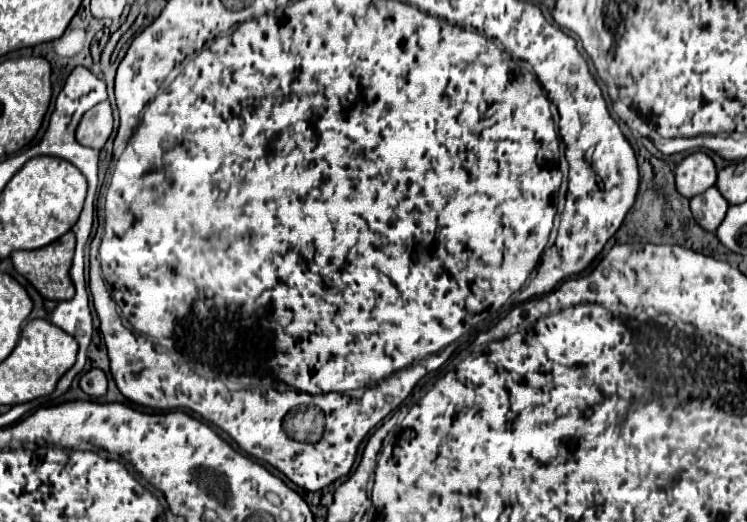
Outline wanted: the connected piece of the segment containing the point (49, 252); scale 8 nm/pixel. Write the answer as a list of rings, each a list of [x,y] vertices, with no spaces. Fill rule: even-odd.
[[[68,231],[60,239],[56,239],[54,243],[50,243],[46,247],[40,247],[34,251],[14,251],[10,255],[10,259],[14,263],[14,269],[22,277],[26,277],[42,297],[52,299],[52,301],[68,301],[74,295],[74,285],[72,285],[70,275],[68,275],[70,265],[72,265],[74,245],[76,245],[76,239],[74,239],[72,231]]]

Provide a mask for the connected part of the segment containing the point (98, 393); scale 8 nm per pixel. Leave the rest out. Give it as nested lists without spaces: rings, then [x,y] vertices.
[[[90,369],[80,377],[80,387],[90,397],[102,397],[106,393],[106,375],[102,369]]]

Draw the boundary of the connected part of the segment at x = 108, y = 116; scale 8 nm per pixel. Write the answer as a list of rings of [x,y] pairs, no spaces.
[[[108,101],[98,103],[90,111],[84,113],[78,129],[76,129],[76,139],[84,147],[92,149],[102,149],[106,139],[112,133],[112,107]]]

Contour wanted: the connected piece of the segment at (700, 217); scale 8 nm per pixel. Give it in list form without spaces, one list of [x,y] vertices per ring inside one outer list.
[[[716,187],[706,189],[704,193],[690,199],[690,211],[700,227],[706,231],[716,231],[716,227],[722,223],[728,209],[728,201],[720,195]]]

